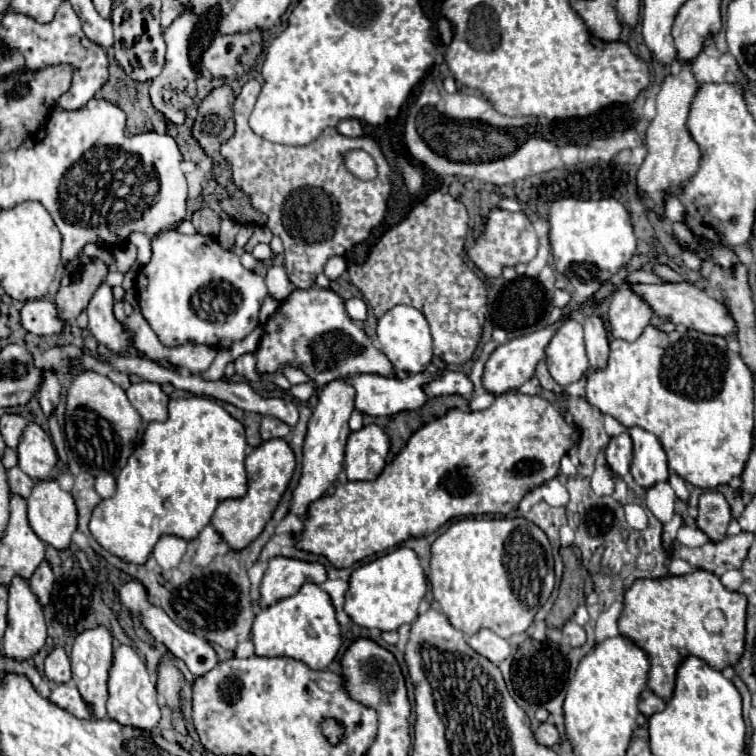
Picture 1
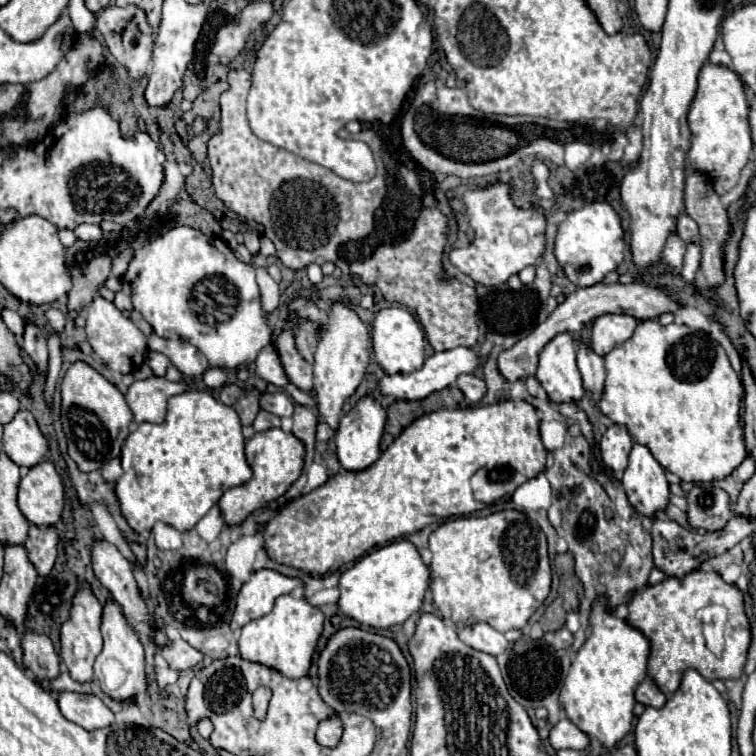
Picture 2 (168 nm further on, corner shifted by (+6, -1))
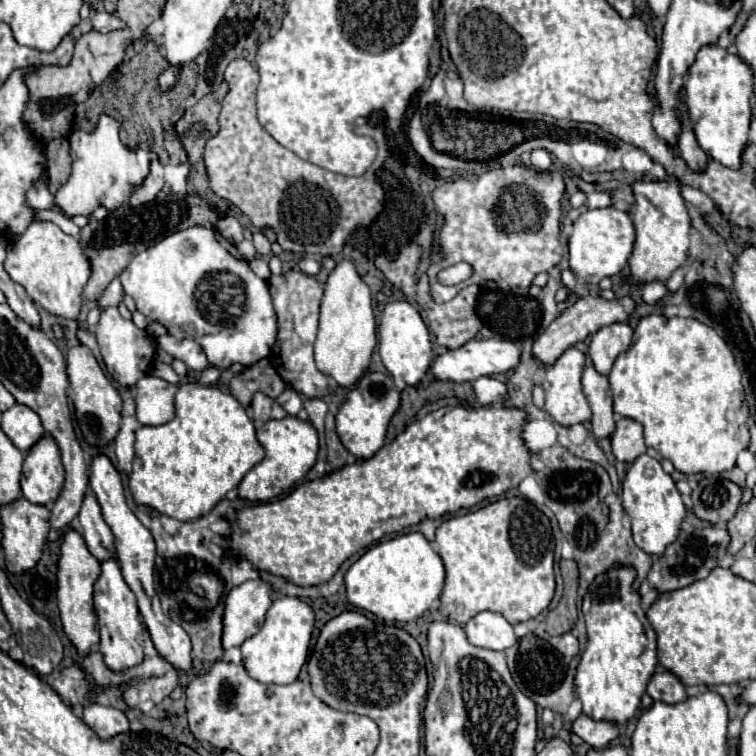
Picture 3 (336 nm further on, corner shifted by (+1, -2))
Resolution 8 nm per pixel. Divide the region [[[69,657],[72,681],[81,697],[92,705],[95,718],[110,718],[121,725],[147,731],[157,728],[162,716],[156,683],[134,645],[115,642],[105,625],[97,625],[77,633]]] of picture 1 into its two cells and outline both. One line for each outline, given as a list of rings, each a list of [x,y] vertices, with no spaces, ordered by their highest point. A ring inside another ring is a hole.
[[[97,625],[95,628],[88,628],[77,633],[69,655],[72,681],[79,689],[81,697],[92,705],[94,717],[98,719],[107,718],[106,702],[109,695],[106,681],[108,681],[110,663],[113,660],[114,645],[115,639],[109,629],[105,625]]]
[[[115,642],[113,660],[110,663],[109,677],[106,683],[109,695],[106,702],[107,718],[124,726],[135,726],[147,731],[157,728],[157,723],[162,716],[156,683],[146,667],[144,657],[140,655],[134,645]]]

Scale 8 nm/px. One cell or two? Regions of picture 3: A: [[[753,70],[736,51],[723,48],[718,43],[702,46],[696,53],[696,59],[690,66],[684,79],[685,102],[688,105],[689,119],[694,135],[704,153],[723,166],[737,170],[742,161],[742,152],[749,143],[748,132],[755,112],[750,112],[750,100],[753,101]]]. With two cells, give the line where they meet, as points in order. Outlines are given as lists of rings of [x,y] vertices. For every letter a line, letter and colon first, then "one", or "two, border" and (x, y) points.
A: one

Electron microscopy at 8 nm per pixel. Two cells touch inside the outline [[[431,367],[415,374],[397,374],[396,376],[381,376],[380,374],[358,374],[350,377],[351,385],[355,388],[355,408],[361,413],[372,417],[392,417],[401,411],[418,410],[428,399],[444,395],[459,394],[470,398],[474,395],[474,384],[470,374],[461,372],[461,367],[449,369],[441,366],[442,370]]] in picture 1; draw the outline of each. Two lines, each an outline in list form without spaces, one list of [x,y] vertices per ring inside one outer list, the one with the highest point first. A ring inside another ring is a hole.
[[[441,366],[442,370],[431,367],[415,374],[397,374],[396,376],[381,376],[380,374],[358,374],[350,377],[351,385],[355,388],[355,408],[361,413],[372,417],[392,417],[401,411],[418,410],[428,402],[425,391],[427,384],[442,378],[450,369]]]
[[[461,367],[451,368],[446,374],[425,387],[428,399],[444,395],[459,394],[460,396],[470,398],[474,395],[474,384],[470,379],[470,374],[461,372],[465,370]]]

